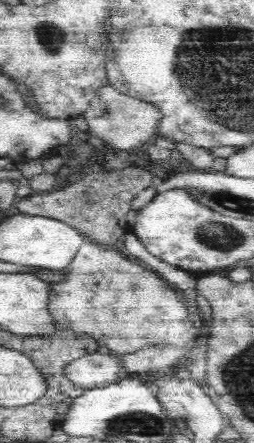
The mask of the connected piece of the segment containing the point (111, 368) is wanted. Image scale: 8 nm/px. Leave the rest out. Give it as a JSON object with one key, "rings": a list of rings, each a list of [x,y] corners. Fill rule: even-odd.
{"rings":[[[91,353],[81,359],[73,359],[71,363],[65,363],[63,373],[77,390],[100,387],[121,379],[117,375],[119,373],[117,357],[103,353]]]}

